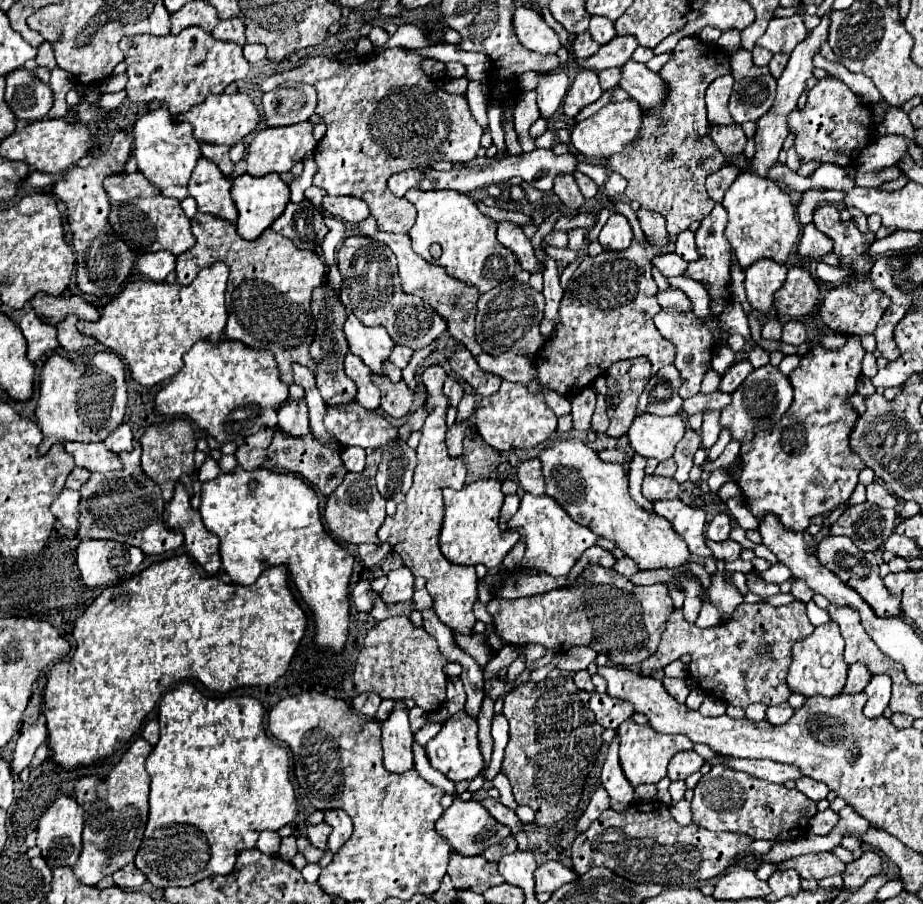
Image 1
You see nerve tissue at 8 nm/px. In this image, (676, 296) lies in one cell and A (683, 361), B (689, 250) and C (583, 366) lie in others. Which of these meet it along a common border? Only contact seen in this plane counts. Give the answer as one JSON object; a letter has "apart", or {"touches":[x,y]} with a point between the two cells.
{"A":{"touches":[677,310]},"B":"apart","C":{"touches":[657,299]}}

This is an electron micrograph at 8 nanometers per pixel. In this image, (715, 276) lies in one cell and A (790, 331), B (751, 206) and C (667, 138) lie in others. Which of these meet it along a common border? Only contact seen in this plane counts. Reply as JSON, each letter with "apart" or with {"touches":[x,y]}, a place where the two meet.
{"A":"apart","B":{"touches":[724,229]},"C":{"touches":[709,212]}}

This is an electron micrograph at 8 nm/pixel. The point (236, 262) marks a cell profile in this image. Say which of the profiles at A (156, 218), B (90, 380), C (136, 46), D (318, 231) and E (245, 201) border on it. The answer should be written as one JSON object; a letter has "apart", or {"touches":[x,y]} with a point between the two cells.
{"A":{"touches":[192,235]},"B":"apart","C":"apart","D":{"touches":[292,241]},"E":{"touches":[245,237]}}

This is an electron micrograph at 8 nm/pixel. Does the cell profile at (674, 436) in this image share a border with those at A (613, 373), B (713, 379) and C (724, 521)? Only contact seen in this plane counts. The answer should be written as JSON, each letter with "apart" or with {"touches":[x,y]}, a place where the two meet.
{"A":{"touches":[630,424]},"B":"apart","C":"apart"}

